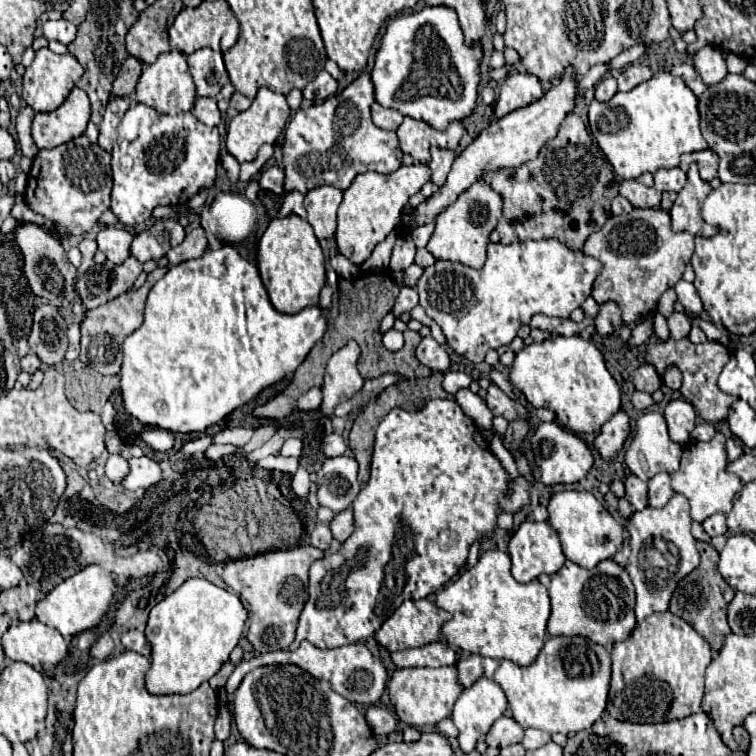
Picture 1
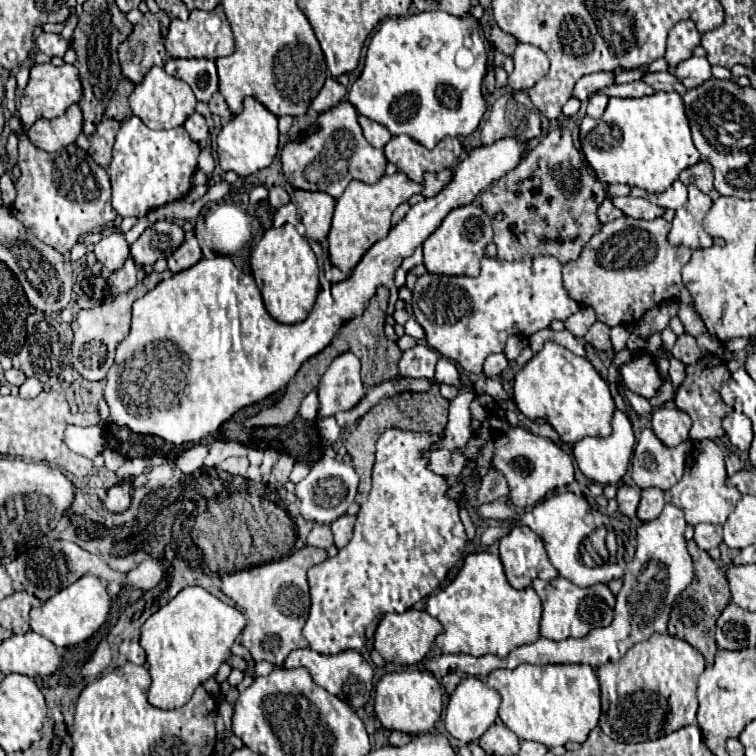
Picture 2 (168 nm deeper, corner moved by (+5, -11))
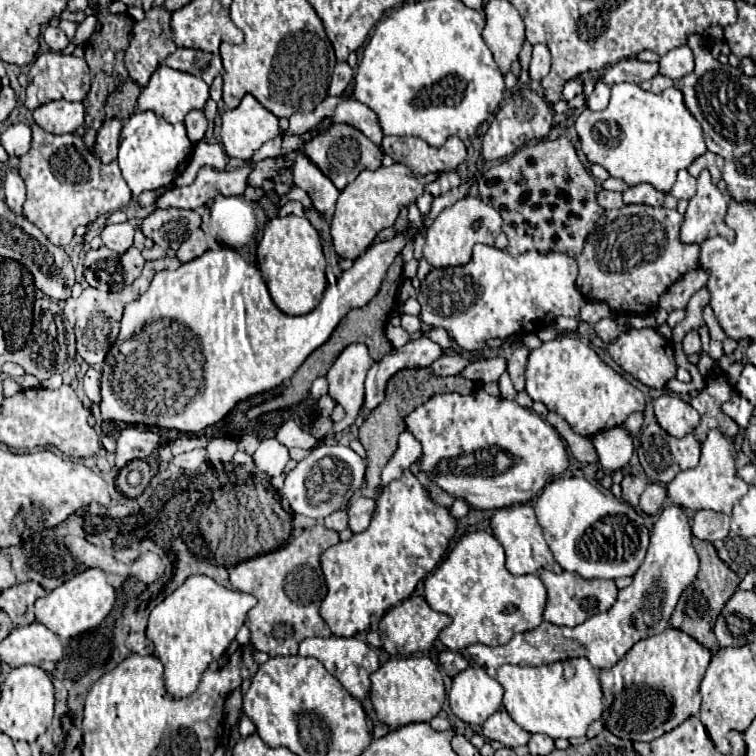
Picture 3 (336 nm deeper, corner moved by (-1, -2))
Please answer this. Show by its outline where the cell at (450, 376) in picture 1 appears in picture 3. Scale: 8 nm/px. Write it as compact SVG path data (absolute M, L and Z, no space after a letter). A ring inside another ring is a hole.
M489 358L482 360L482 362L472 362L470 366L466 366L466 370L460 372L460 376L488 384L497 382L504 372L506 372L506 360L504 358Z

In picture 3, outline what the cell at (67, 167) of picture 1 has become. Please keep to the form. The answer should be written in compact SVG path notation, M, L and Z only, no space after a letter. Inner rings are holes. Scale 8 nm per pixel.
M30 124L32 146L28 154L20 156L18 174L26 182L24 216L36 224L50 242L58 246L70 244L78 226L88 226L104 214L116 212L130 204L132 192L122 180L118 162L102 164L102 160L90 152L84 140L76 134L54 136L44 132L38 124Z

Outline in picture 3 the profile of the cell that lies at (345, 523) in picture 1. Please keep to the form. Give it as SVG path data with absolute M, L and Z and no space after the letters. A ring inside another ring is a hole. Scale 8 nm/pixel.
M354 498L348 504L348 528L354 534L366 530L366 526L370 524L372 512L374 512L374 500L372 498Z

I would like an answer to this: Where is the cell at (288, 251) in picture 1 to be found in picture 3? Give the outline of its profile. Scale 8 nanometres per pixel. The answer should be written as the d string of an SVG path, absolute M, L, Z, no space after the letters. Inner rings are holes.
M290 214L286 218L272 218L266 224L264 236L258 244L258 268L268 284L274 304L284 314L308 314L318 306L326 288L326 260L318 232L304 216Z

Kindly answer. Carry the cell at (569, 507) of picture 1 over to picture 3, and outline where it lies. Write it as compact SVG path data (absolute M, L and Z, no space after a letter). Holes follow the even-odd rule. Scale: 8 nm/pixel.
M556 478L546 484L534 504L538 524L556 562L582 578L634 576L648 550L648 528L626 502L604 496L584 478Z

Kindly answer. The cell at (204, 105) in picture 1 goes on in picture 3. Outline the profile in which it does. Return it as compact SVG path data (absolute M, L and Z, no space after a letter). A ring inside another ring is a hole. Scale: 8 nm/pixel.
M192 110L186 114L186 130L188 130L188 138L192 142L200 142L206 134L206 128L208 128L208 120L204 116L204 110Z

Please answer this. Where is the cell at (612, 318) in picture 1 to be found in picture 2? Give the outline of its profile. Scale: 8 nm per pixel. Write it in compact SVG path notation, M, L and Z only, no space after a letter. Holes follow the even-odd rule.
M596 321L596 323L588 329L588 333L584 335L584 339L586 339L590 345L594 345L598 351L608 351L608 349L612 347L612 343L610 343L610 327L604 325L604 323L600 323L600 321Z

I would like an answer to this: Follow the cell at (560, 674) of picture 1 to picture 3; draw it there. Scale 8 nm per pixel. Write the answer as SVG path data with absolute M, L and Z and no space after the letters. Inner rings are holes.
M570 658L544 666L512 666L498 670L496 680L504 688L504 708L510 718L530 734L546 734L550 738L584 736L588 726L602 716L602 688L598 670L586 658Z

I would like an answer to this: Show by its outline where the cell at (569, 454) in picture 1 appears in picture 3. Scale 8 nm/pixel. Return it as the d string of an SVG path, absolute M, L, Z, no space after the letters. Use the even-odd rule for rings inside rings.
M476 388L468 396L432 396L426 404L418 406L412 414L406 416L406 430L410 430L422 442L422 470L446 492L454 494L456 498L464 498L472 508L480 510L526 504L570 466L568 450L554 426L550 426L534 410L522 408L518 402L490 396L484 388Z

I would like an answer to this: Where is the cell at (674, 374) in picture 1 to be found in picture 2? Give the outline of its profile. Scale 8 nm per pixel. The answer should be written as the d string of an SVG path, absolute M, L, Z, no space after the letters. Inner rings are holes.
M671 355L670 368L668 371L669 377L672 377L672 383L674 387L678 387L682 381L684 381L684 375L686 375L686 365L682 361L678 361L676 357Z

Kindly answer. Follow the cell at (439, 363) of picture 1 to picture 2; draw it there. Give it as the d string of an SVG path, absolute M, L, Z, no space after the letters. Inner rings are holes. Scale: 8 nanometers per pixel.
M416 343L412 349L402 353L398 371L400 371L400 377L430 377L432 379L436 363L438 363L438 353L424 343Z

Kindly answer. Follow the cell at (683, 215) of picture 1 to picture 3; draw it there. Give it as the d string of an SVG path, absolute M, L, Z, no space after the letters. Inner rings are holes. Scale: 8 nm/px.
M706 170L698 176L698 192L690 198L684 224L680 228L680 240L686 244L702 244L706 238L722 236L729 242L735 240L735 232L724 221L728 200L712 184Z

